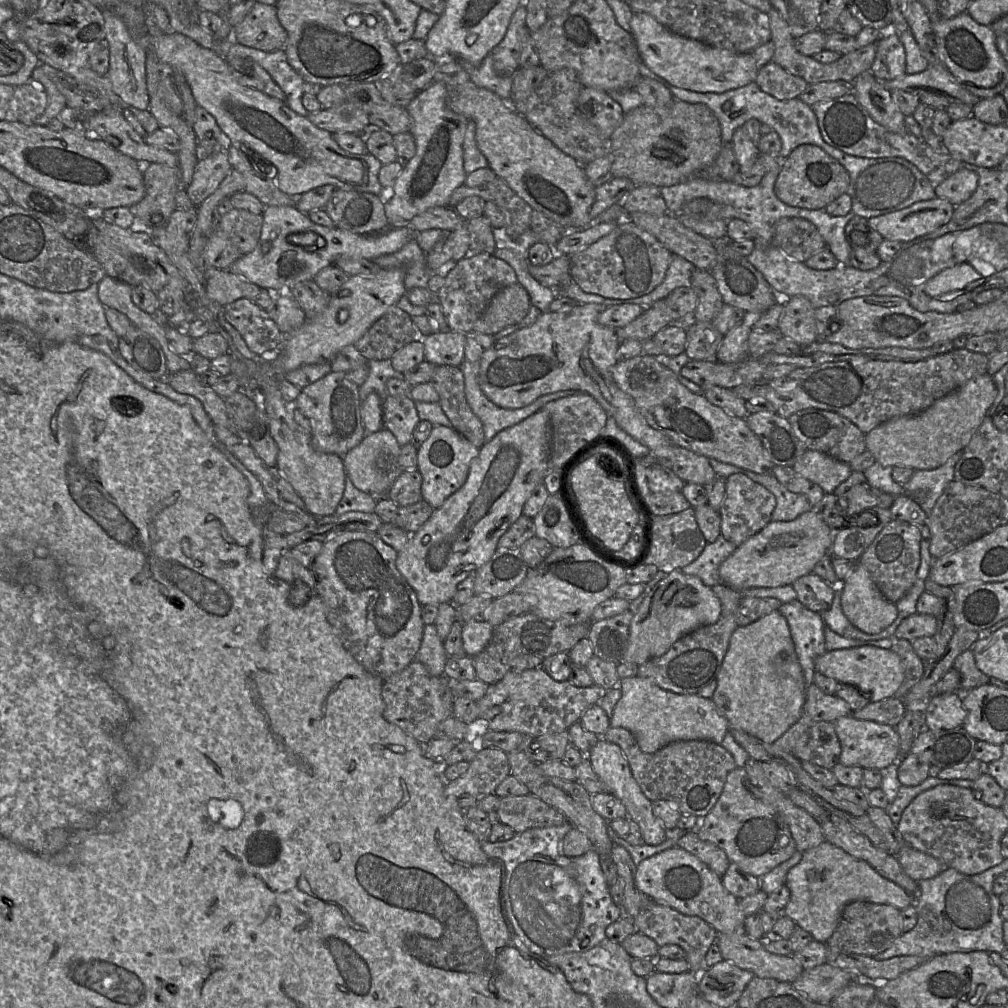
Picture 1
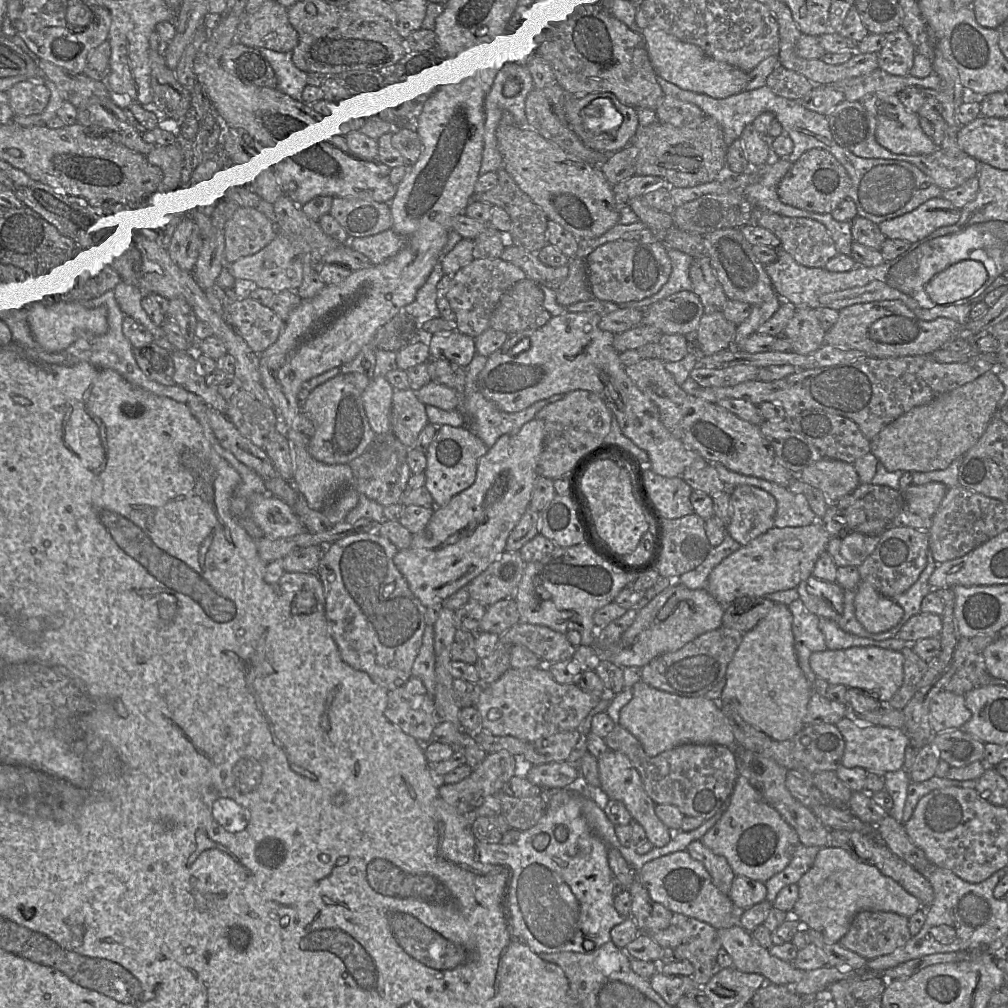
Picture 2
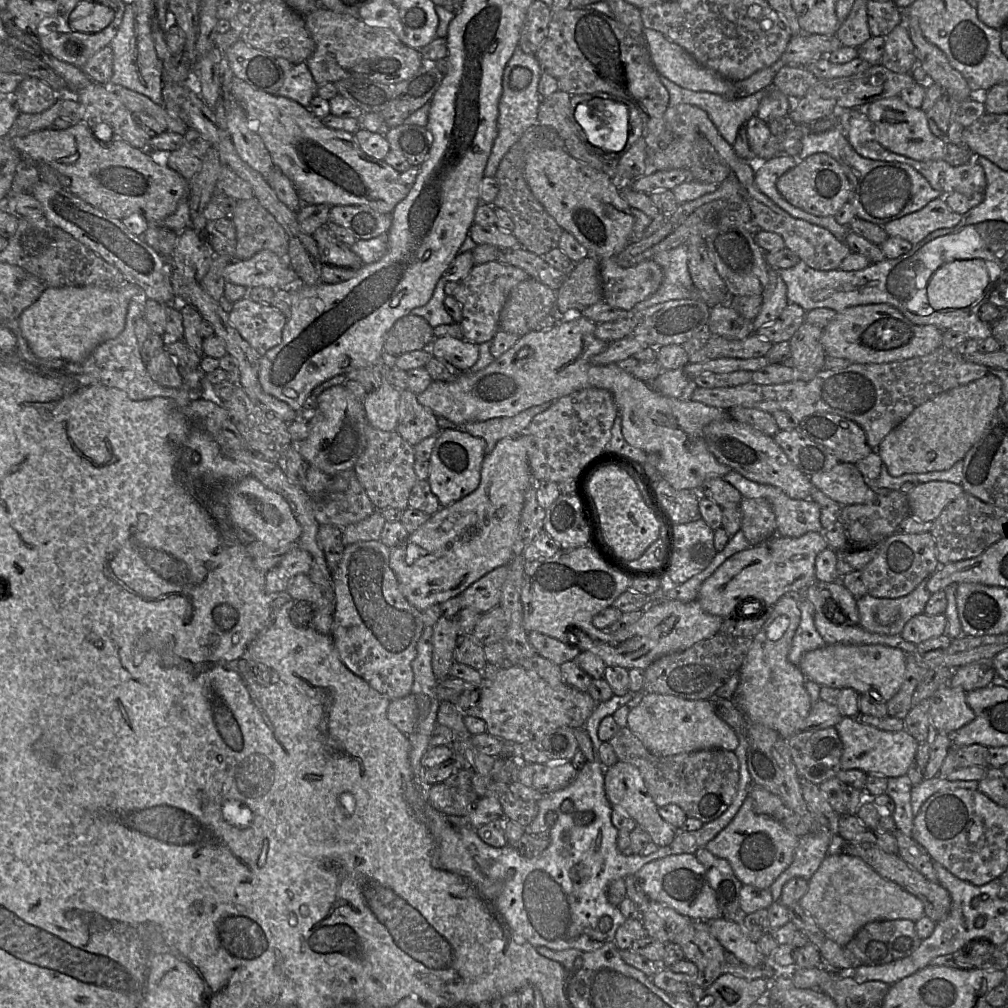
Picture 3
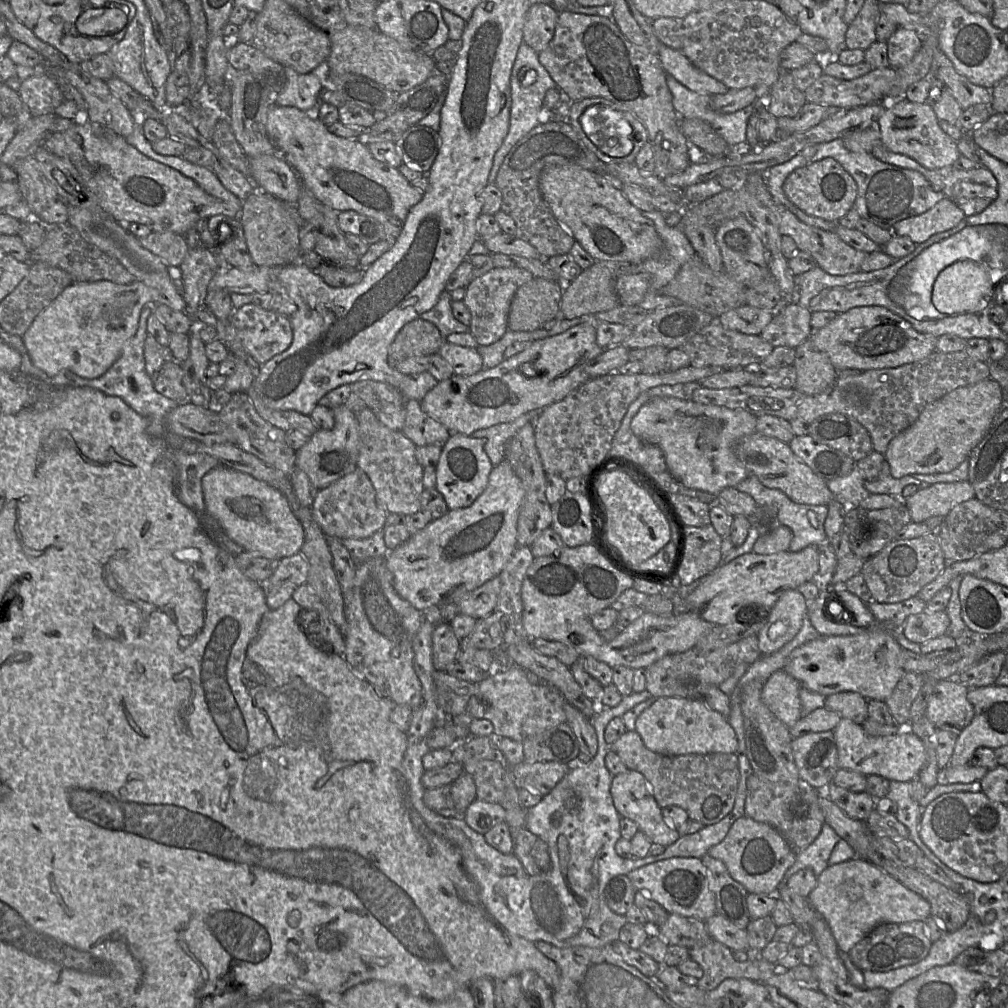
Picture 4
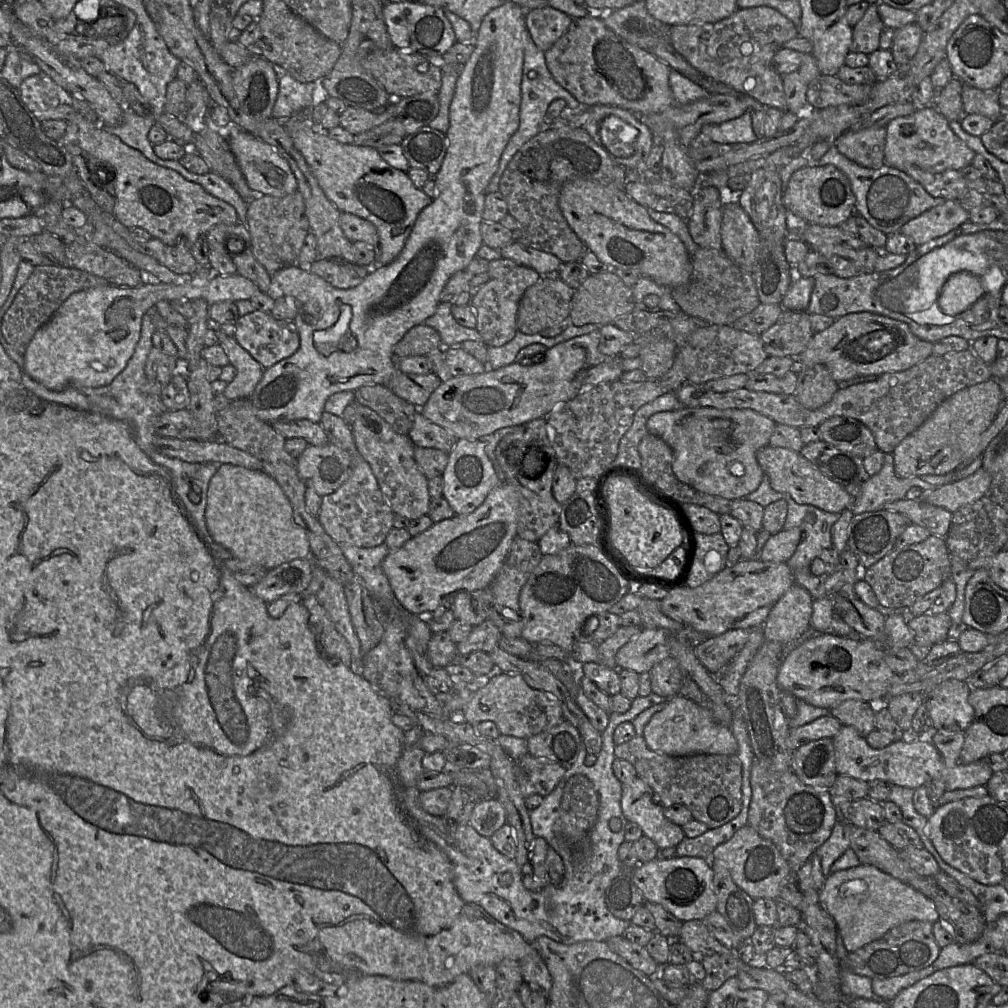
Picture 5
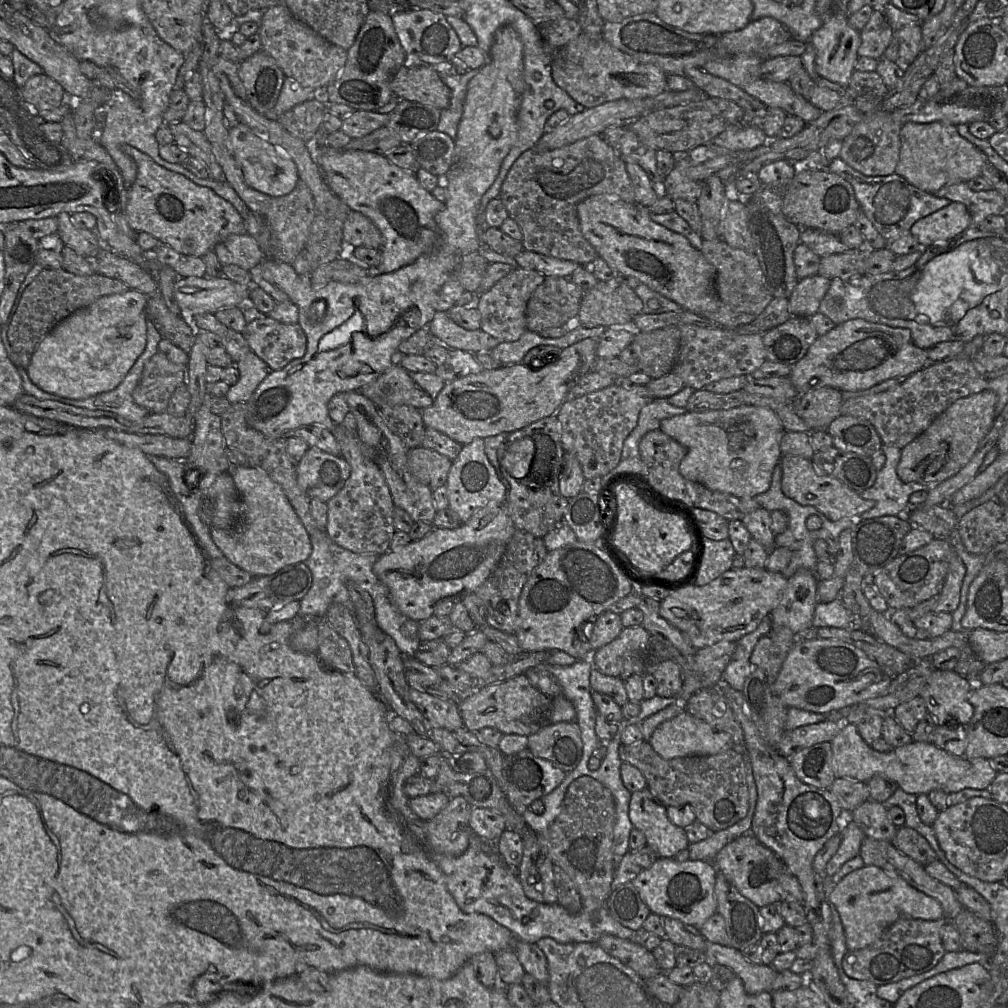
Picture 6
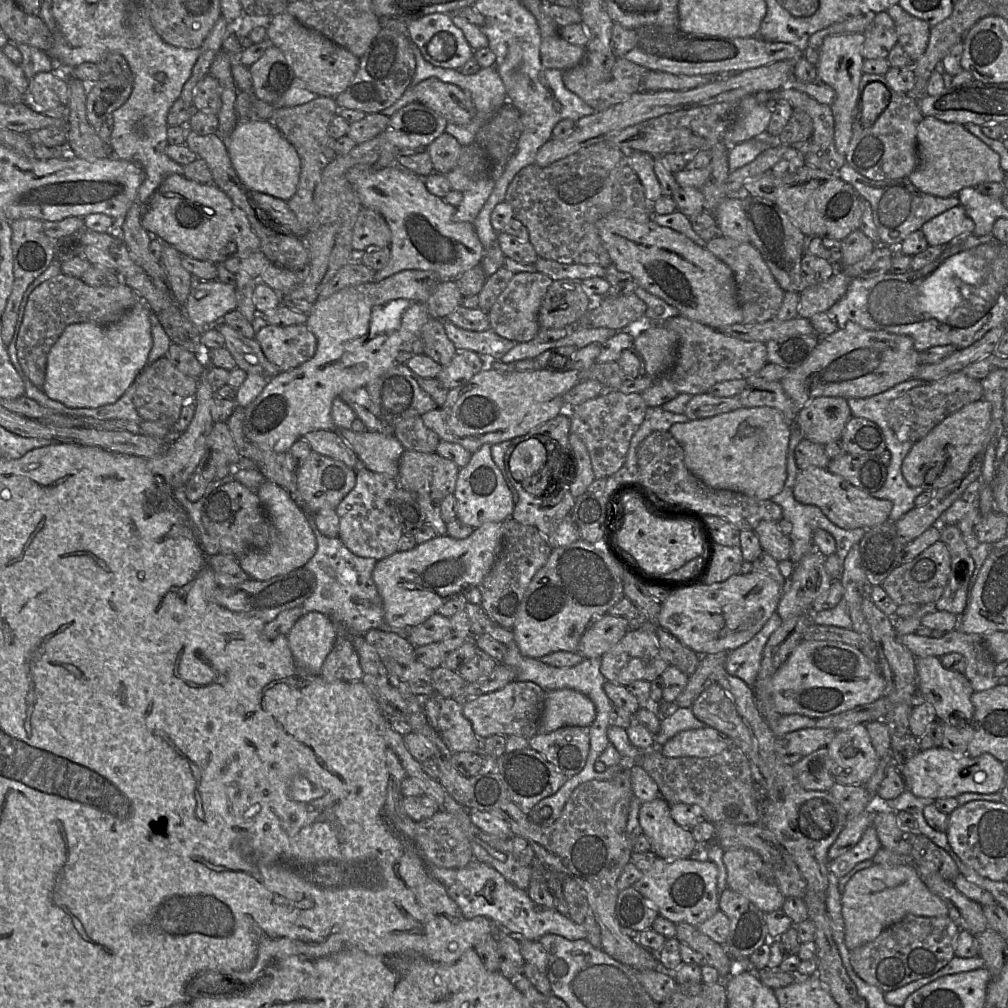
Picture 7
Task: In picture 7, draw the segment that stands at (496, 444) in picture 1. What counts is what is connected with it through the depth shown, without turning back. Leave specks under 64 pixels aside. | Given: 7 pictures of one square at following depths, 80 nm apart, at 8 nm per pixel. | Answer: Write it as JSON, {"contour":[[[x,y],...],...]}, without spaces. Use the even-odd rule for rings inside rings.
{"contour":[[[486,522],[465,539],[437,535],[413,549],[377,561],[372,579],[381,597],[386,623],[410,629],[437,613],[450,599],[472,592],[494,565],[501,549],[502,523]]]}

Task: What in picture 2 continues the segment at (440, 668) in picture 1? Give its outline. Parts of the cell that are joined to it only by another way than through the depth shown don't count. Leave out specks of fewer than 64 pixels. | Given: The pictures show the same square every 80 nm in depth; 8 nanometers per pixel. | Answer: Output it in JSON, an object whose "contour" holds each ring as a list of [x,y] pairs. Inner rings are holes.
{"contour":[[[427,625],[422,645],[412,667],[412,676],[419,678],[433,698],[435,697],[434,627]]]}

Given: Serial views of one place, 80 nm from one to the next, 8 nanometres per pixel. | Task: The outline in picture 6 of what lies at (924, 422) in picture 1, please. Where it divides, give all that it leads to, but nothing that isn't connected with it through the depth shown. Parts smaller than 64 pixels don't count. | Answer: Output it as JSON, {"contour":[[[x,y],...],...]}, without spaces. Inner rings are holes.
{"contour":[[[989,389],[960,398],[942,412],[930,426],[901,449],[896,468],[904,483],[918,482],[929,487],[958,473],[973,457],[995,418],[997,395]]]}

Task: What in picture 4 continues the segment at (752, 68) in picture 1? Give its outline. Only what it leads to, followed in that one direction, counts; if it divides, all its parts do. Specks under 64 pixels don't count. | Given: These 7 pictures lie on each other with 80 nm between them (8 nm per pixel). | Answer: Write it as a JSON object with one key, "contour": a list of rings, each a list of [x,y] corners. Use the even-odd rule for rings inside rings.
{"contour":[[[661,44],[657,52],[667,75],[675,78],[680,84],[700,94],[719,95],[728,92],[720,81],[694,66],[681,52]]]}

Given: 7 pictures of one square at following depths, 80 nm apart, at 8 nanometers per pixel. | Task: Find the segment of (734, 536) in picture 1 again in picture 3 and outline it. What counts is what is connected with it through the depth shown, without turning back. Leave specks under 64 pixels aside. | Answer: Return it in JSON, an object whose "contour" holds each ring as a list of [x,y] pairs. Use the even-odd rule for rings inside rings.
{"contour":[[[742,498],[738,508],[741,512],[740,531],[750,544],[757,545],[777,534],[776,517],[771,504],[764,498]]]}

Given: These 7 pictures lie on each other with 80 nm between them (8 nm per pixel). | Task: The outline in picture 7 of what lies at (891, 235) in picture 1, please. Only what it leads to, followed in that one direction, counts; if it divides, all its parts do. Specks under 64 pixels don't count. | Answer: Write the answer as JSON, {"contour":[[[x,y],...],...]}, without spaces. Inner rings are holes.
{"contour":[[[955,206],[930,219],[921,227],[929,246],[947,246],[953,241],[974,233],[975,224],[965,209]]]}

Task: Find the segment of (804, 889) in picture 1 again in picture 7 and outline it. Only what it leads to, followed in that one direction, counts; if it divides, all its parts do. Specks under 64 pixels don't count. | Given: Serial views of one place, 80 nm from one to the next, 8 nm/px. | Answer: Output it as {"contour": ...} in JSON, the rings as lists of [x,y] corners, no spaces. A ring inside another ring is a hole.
{"contour":[[[874,864],[855,873],[841,895],[845,927],[845,945],[852,951],[877,938],[882,931],[908,915],[942,917],[948,914],[946,904],[933,894],[913,866]]]}

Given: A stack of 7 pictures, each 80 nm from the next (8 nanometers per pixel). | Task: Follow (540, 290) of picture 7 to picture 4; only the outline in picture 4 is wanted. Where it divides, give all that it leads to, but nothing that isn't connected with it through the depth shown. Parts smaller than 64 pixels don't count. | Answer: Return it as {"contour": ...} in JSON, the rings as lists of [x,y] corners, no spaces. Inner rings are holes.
{"contour":[[[493,267],[484,275],[474,278],[465,287],[463,303],[471,314],[469,333],[479,346],[488,346],[500,340],[508,331],[507,320],[511,301],[517,289],[534,278],[523,268]]]}

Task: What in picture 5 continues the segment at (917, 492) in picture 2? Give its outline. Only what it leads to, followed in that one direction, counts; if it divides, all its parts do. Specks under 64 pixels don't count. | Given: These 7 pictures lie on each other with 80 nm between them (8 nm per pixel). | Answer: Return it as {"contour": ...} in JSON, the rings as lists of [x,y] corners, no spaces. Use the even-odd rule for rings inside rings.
{"contour":[[[980,468],[965,479],[935,487],[933,490],[923,490],[921,497],[917,500],[942,507],[954,513],[962,506],[986,496],[991,481],[990,473]]]}

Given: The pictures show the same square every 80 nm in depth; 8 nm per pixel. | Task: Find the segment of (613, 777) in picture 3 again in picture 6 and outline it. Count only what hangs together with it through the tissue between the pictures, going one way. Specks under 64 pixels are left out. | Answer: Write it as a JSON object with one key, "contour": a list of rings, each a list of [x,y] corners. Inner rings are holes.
{"contour":[[[648,788],[631,793],[629,819],[634,828],[645,835],[647,845],[660,858],[674,858],[679,852],[686,850],[690,845],[686,831],[670,821],[667,816],[667,807]]]}

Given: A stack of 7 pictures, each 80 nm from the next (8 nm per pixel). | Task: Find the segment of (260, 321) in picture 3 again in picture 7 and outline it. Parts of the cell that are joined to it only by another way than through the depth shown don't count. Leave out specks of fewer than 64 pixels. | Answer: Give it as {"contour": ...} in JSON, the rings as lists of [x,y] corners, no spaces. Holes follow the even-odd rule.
{"contour":[[[267,323],[256,331],[254,339],[280,372],[307,362],[317,349],[317,338],[305,324],[282,326]]]}

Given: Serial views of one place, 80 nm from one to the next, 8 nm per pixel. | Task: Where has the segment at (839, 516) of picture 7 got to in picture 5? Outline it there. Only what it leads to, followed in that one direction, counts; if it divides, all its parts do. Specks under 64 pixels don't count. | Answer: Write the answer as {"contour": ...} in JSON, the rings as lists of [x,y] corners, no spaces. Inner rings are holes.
{"contour":[[[772,445],[761,448],[756,455],[771,488],[789,495],[798,504],[813,505],[823,511],[840,514],[851,509],[854,497],[839,483],[832,481],[809,460],[794,450]]]}

